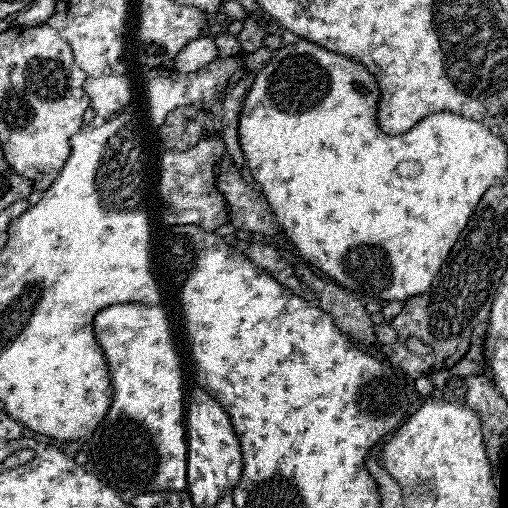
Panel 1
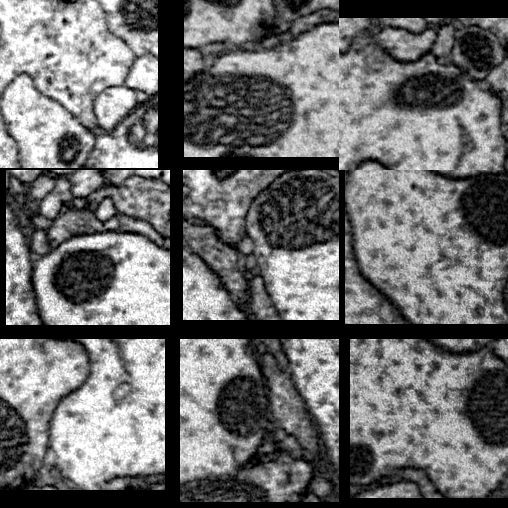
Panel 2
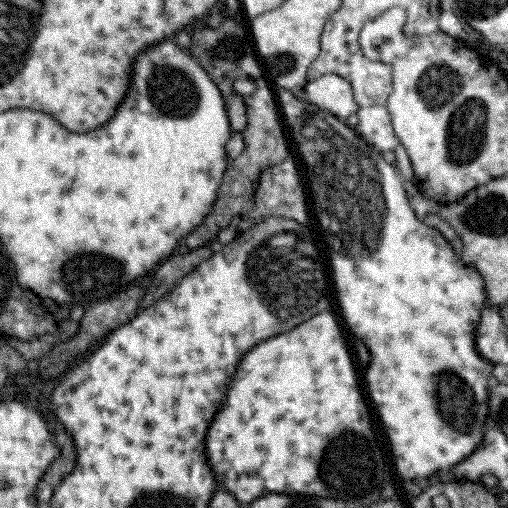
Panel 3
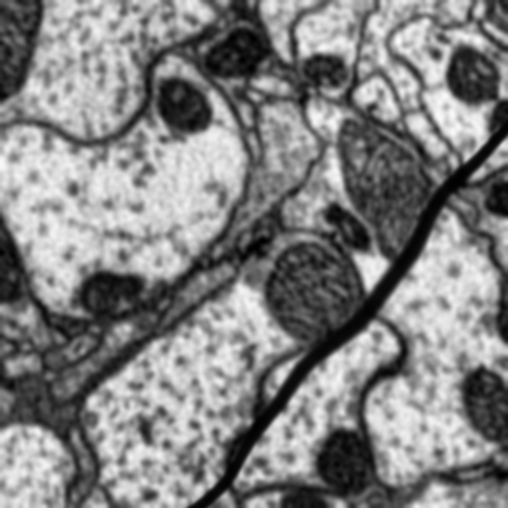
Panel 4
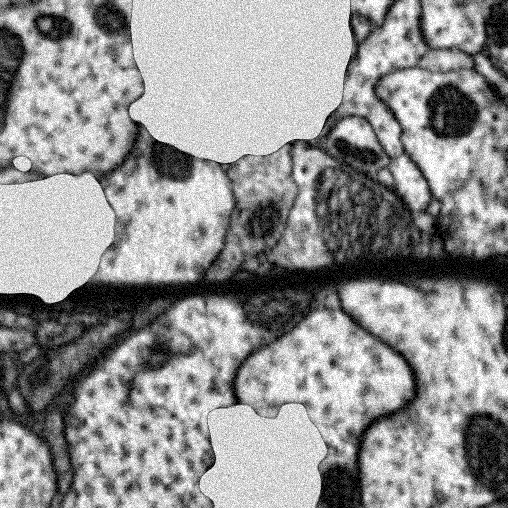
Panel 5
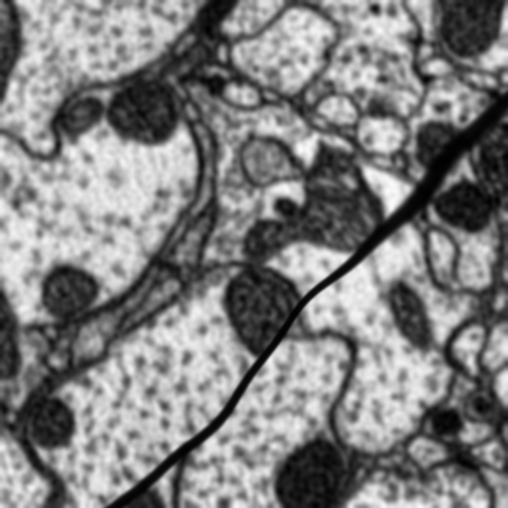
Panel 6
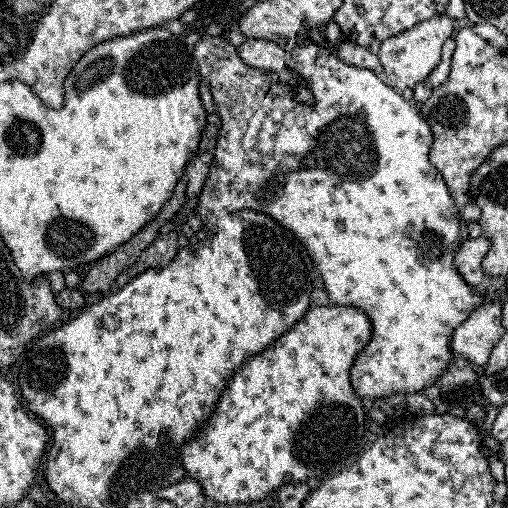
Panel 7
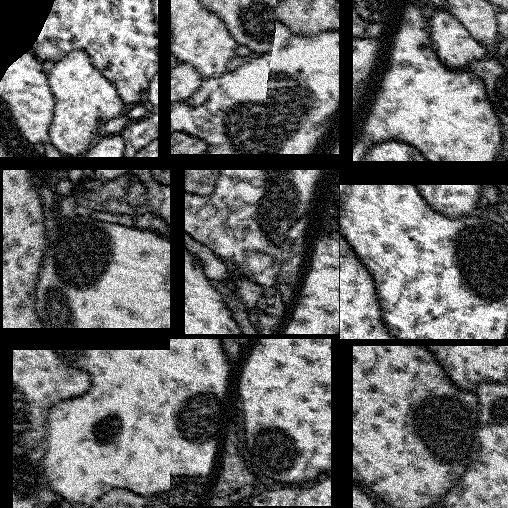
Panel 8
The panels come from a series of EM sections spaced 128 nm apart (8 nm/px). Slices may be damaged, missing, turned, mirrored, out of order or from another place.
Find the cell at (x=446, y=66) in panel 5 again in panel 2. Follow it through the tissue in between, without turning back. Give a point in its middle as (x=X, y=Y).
(x=61, y=38)

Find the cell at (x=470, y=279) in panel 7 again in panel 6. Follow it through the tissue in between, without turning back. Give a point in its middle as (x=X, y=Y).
(x=442, y=251)

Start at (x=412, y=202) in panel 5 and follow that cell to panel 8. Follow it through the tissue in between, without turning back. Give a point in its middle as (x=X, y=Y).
(x=201, y=39)

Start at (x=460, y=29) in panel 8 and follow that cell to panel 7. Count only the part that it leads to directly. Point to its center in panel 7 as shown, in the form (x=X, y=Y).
(x=475, y=339)

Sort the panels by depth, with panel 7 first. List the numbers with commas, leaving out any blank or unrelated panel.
7, 8, 6, 1, 2, 3, 4, 5

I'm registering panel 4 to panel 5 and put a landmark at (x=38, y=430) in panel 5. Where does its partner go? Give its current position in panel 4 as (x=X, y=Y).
(x=61, y=436)

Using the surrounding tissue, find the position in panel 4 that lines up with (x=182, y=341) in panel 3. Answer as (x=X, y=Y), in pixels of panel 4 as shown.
(x=201, y=357)

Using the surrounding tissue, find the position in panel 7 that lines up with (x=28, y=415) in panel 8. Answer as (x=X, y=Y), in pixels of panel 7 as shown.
(x=8, y=66)

